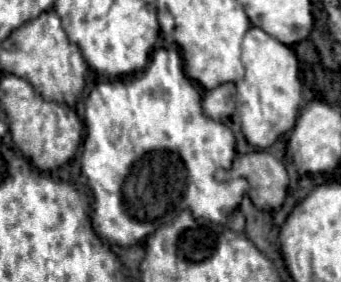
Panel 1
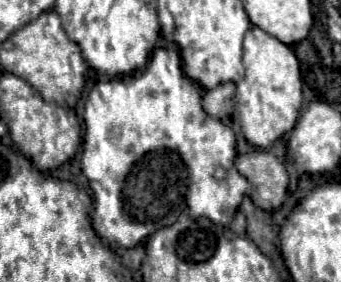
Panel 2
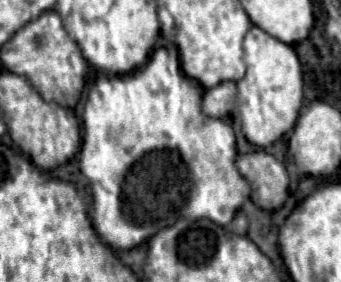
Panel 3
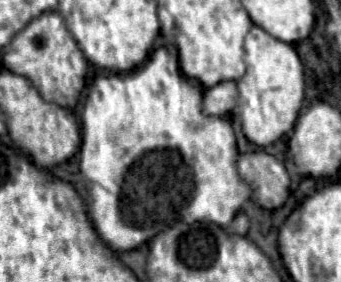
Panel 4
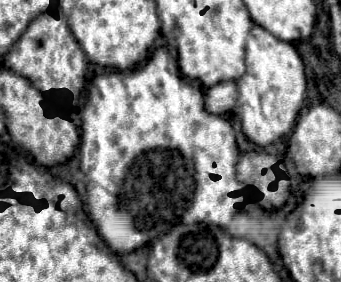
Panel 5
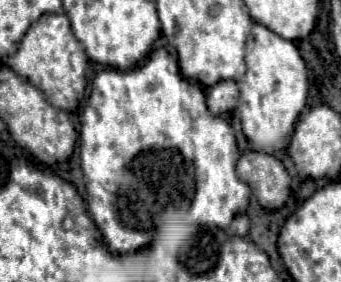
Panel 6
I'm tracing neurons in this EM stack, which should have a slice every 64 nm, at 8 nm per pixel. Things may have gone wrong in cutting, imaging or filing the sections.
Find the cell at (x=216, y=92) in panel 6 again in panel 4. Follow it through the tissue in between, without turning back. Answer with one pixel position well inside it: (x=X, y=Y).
(x=220, y=100)

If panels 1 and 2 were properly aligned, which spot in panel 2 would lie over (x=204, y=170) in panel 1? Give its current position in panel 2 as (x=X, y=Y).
(x=204, y=170)

